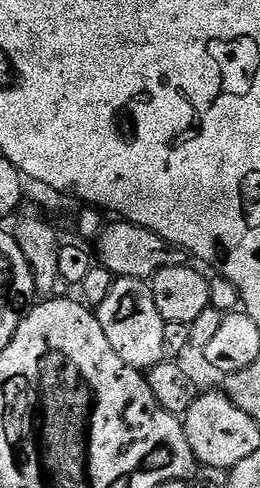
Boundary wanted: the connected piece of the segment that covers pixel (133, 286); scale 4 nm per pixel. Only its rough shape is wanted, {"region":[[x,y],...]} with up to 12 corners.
{"region":[[116,278],[95,312],[123,363],[166,360],[166,321],[142,278]]}

